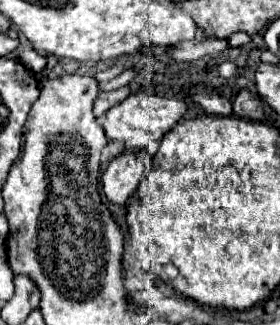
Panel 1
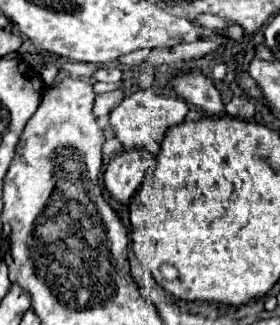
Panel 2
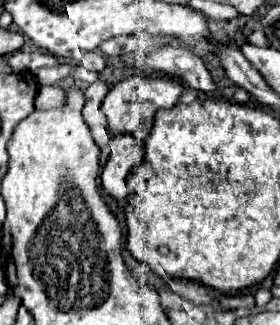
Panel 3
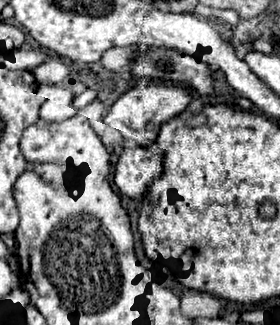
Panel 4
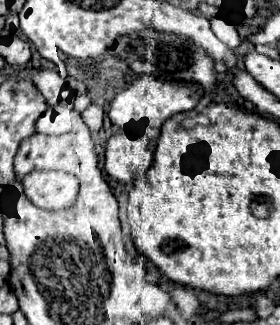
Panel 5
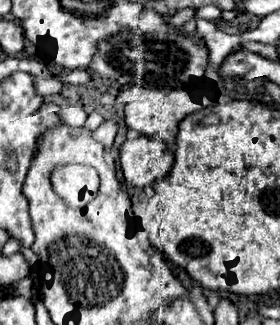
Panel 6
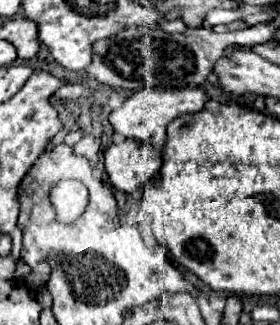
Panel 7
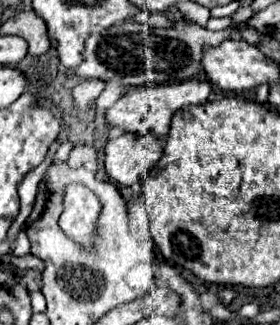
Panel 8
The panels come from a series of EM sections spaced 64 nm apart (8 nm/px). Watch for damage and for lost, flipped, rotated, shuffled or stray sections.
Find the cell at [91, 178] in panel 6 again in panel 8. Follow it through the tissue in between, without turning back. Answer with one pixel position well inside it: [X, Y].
[82, 208]

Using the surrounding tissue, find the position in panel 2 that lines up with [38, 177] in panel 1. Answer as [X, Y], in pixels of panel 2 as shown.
[36, 174]

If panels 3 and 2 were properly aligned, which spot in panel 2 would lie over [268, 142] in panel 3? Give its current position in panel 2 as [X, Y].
[273, 156]

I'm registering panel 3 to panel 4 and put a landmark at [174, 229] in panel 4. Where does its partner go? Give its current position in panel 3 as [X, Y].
[157, 214]

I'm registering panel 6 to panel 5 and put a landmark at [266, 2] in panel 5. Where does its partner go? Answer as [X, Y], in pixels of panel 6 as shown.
[257, 0]

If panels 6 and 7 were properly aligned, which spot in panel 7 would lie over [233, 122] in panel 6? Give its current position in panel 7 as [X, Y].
[220, 130]

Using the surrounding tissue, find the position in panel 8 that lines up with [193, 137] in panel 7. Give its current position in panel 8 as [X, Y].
[196, 130]

